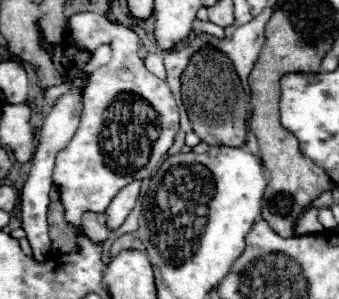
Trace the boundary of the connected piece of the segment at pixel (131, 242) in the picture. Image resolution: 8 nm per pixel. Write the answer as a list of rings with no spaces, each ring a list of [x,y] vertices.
[[[122,235],[122,237],[118,237],[116,241],[114,241],[114,245],[110,247],[110,257],[116,257],[120,251],[124,251],[124,249],[140,249],[140,251],[144,251],[144,245],[134,237],[134,235]]]

